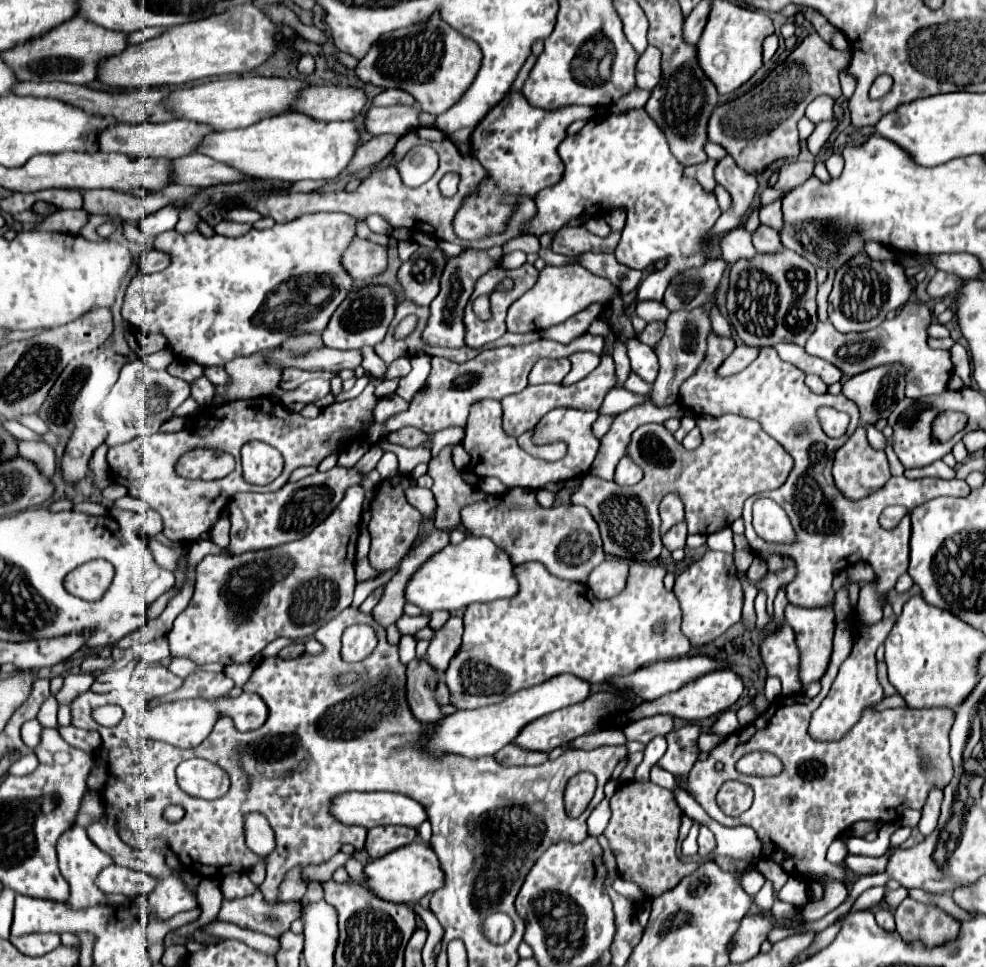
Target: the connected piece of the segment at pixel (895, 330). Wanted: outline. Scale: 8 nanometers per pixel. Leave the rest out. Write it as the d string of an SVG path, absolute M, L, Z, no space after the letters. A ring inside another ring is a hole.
M906 303L894 319L884 321L880 327L876 327L868 333L840 333L828 321L818 323L818 329L806 341L804 349L808 355L826 359L828 363L836 365L848 377L858 375L860 371L868 371L872 367L880 367L884 363L904 363L906 367L910 367L906 397L918 399L918 397L926 397L926 395L944 391L946 383L952 375L950 351L930 349L926 343L926 339L928 339L926 327L930 321L932 321L932 313L930 313L928 305Z

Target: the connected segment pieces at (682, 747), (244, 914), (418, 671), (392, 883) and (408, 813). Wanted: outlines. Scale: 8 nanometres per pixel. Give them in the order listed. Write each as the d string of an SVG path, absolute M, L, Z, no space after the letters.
M684 725L668 733L666 735L668 751L658 761L658 767L662 767L664 771L672 775L688 775L692 765L698 759L696 757L698 755L698 747L696 747L698 735L700 735L698 725Z
M260 891L242 899L232 899L232 901L224 899L218 919L272 937L282 935L292 923L292 919L288 919L288 903L270 905L264 901Z
M414 657L408 663L408 703L420 721L438 721L446 717L434 697L440 679L442 673L432 667L426 657Z
M414 841L406 847L400 847L380 859L370 861L364 867L364 873L368 877L366 887L370 891L374 891L378 897L386 899L386 901L394 901L394 903L406 903L412 905L416 901L420 901L426 893L434 893L438 889L444 887L446 883L446 873L440 865L440 859L436 855L436 851L420 841Z
M344 793L338 795L338 799L332 799L332 813L348 825L362 825L366 829L378 827L378 825L406 825L406 827L420 827L428 813L424 805L420 805L416 799L400 793Z

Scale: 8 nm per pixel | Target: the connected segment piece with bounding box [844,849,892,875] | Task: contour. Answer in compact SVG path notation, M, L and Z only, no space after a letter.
M888 849L882 857L858 857L858 855L848 855L846 857L846 867L858 875L872 875L872 873L882 873L886 871L888 859L892 855L892 849Z

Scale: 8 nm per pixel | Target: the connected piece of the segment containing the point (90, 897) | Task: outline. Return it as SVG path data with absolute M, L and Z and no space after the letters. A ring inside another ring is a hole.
M72 825L58 841L58 859L60 859L60 871L64 875L64 879L68 881L68 885L72 885L72 893L66 901L68 907L72 907L74 911L78 909L88 909L88 907L96 907L96 905L110 905L106 895L98 889L96 885L96 875L114 863L114 859L104 853L102 849L98 849L86 835L84 827L80 825Z

